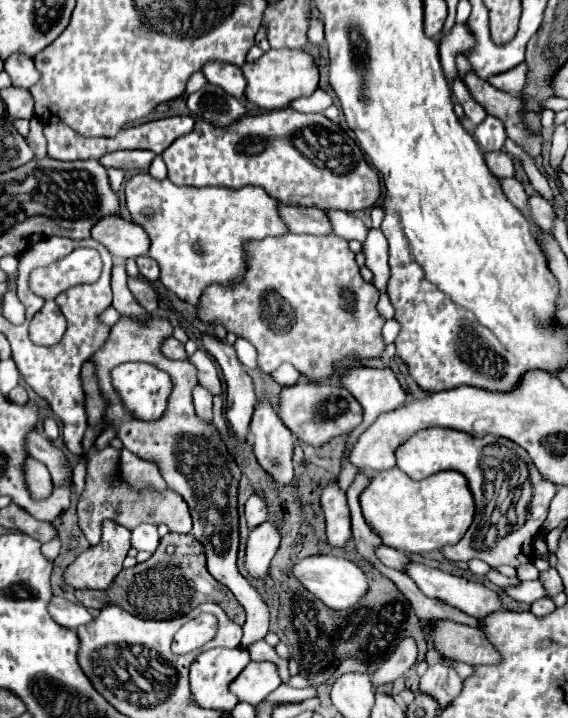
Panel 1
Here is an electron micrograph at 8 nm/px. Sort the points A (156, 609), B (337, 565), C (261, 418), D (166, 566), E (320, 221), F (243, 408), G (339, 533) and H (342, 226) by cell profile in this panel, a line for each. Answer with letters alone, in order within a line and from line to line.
A D
B
C
E
F
G
H

